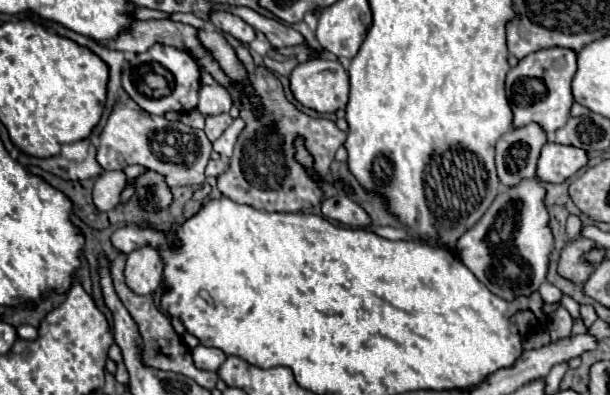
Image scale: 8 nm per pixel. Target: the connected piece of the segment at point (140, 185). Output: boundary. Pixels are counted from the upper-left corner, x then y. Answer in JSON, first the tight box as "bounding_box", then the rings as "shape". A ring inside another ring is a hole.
{"bounding_box":[128,170,174,212],"shape":[[[146,170],[144,174],[136,176],[134,180],[128,180],[128,184],[134,184],[138,204],[146,212],[166,210],[174,200],[172,190],[166,184],[166,178],[154,170]]]}

